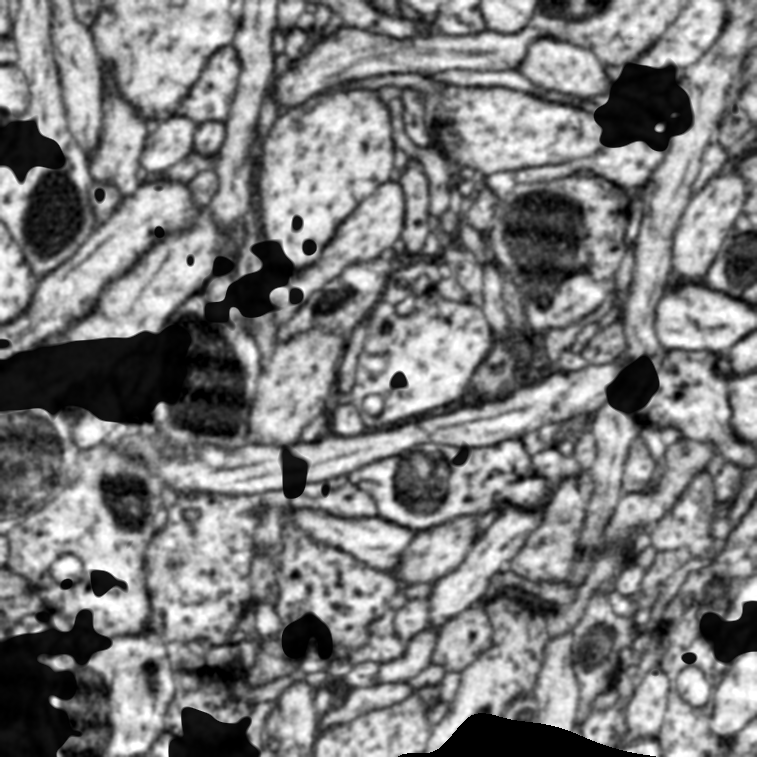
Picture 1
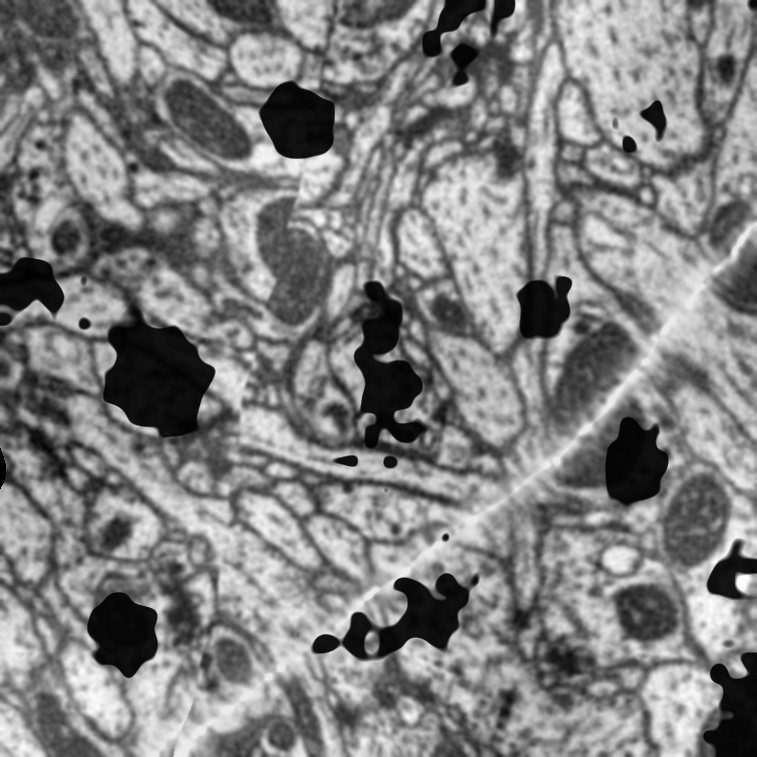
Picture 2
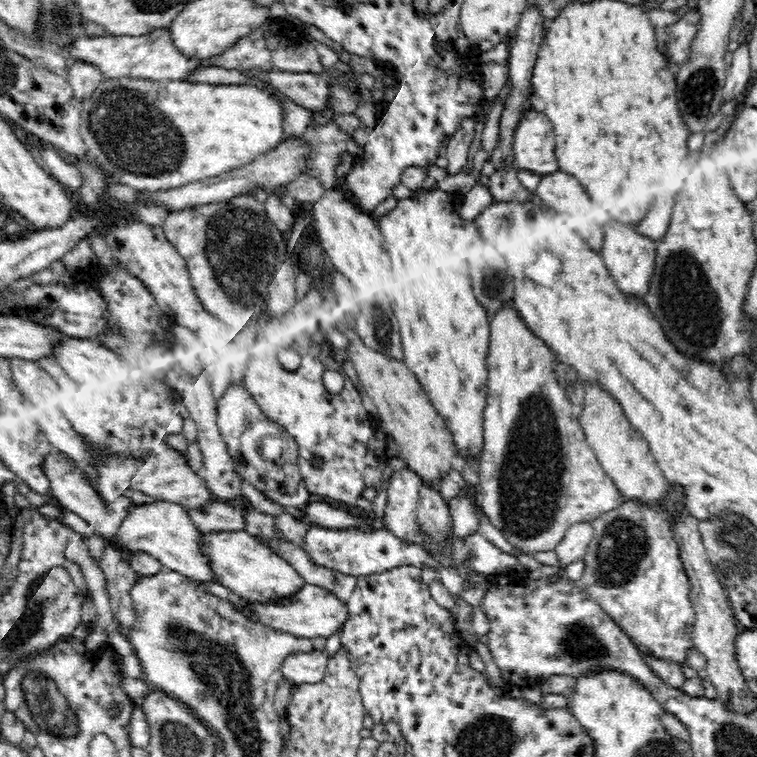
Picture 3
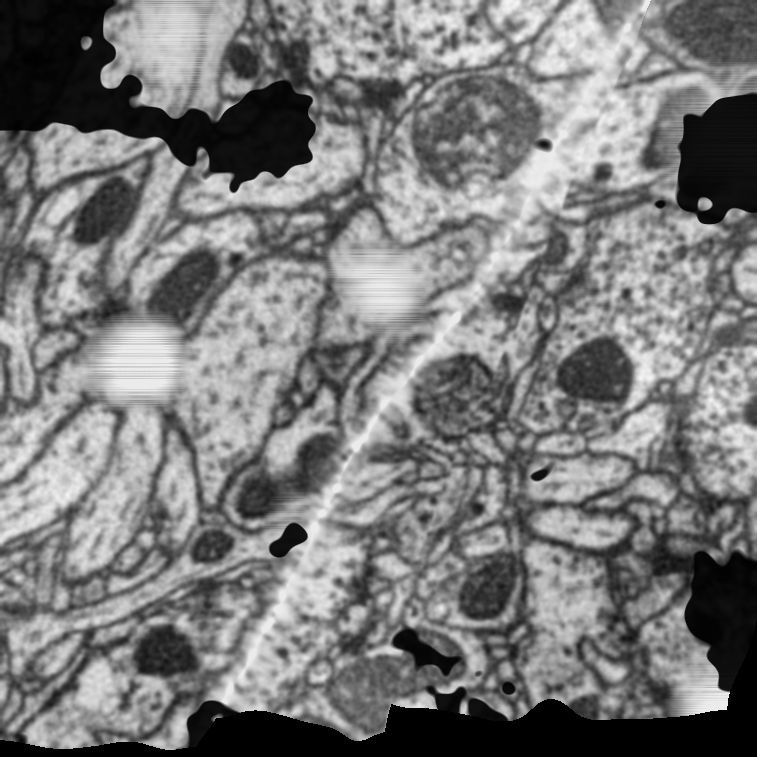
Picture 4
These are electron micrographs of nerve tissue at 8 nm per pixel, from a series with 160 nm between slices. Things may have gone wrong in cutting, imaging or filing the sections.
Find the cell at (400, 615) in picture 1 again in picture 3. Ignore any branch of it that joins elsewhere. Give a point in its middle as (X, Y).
(304, 669)

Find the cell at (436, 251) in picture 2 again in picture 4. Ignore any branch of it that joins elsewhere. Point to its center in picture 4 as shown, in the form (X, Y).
(481, 143)

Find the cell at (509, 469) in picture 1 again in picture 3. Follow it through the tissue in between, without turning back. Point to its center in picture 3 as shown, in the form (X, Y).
(357, 554)

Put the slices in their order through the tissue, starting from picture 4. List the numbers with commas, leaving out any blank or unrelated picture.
4, 3, 2, 1

